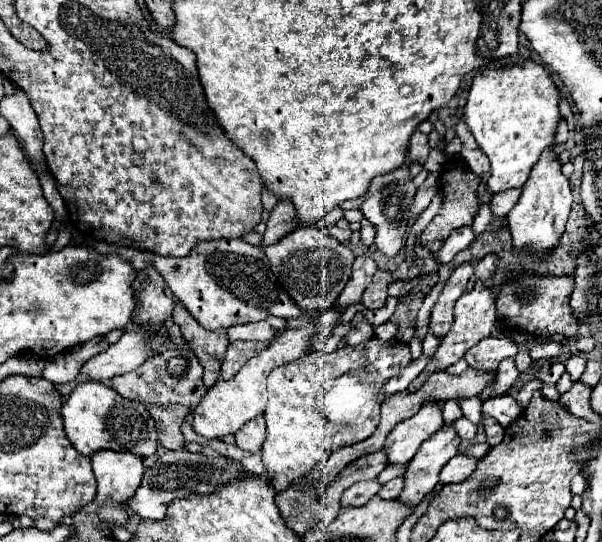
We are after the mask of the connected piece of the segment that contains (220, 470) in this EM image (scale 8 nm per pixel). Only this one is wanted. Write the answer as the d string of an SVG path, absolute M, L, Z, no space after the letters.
M166 451L164 455L160 455L154 461L154 467L148 467L144 471L144 479L142 485L138 487L138 491L134 493L134 497L130 497L124 505L128 511L132 511L134 515L142 517L142 519L162 519L166 515L166 507L170 501L174 499L182 499L188 493L210 493L214 491L218 485L228 483L230 479L238 479L246 469L228 457L206 457L200 453L188 453L188 451Z

